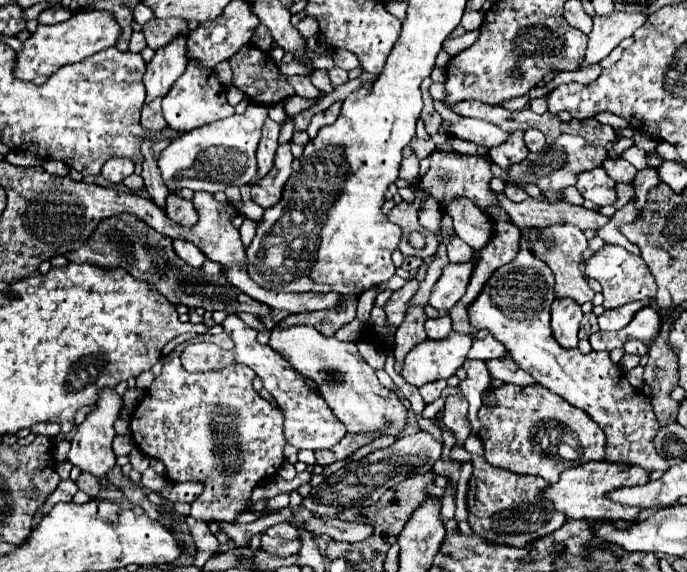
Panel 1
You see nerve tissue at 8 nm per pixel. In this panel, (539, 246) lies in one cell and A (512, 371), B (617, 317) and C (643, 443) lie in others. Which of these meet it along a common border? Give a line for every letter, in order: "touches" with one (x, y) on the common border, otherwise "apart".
A: apart
B: apart
C: touches (544, 262)

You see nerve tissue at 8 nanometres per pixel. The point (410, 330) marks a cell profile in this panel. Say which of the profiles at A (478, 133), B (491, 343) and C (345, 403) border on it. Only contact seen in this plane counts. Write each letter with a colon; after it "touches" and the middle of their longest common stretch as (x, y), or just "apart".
A: apart
B: apart
C: apart

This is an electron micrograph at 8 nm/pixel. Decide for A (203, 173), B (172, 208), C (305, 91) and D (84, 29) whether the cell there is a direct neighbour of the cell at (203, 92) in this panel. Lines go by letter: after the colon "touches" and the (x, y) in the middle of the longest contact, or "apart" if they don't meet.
A: touches (207, 124)
B: apart
C: apart
D: apart

